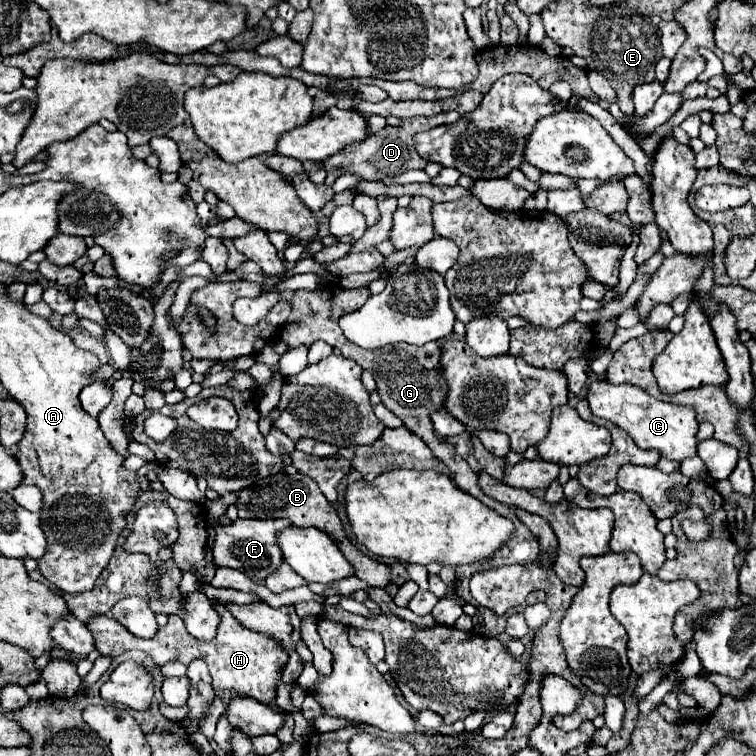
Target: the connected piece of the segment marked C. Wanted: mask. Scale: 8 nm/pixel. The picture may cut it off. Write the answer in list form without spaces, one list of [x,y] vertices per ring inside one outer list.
[[[596,379],[588,387],[588,403],[596,417],[608,419],[620,429],[624,429],[640,449],[658,449],[662,457],[672,461],[684,461],[696,455],[696,411],[658,401],[650,397],[644,389],[636,385],[612,385],[606,379]]]

